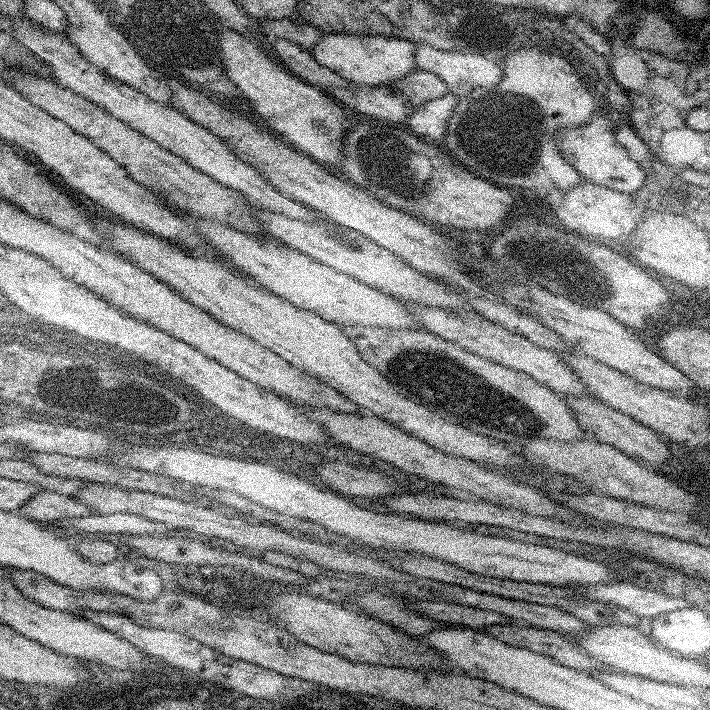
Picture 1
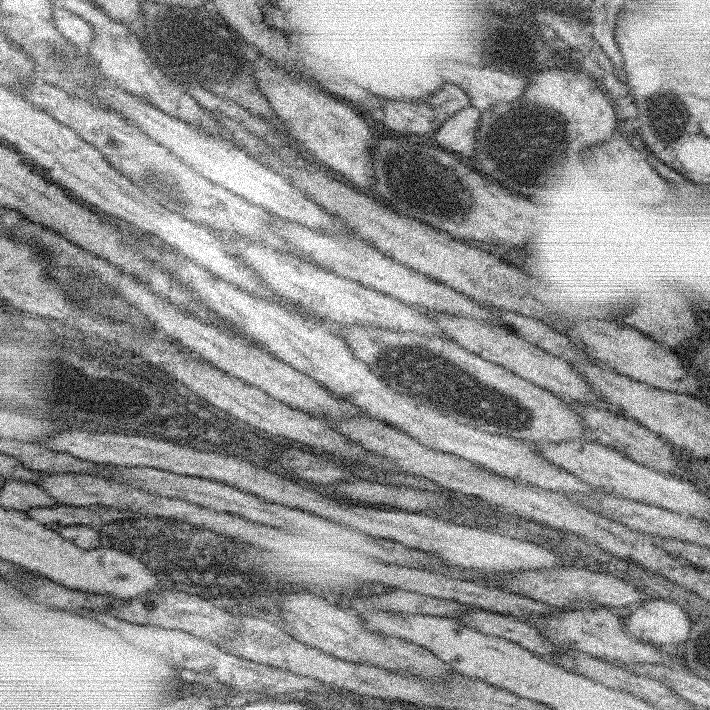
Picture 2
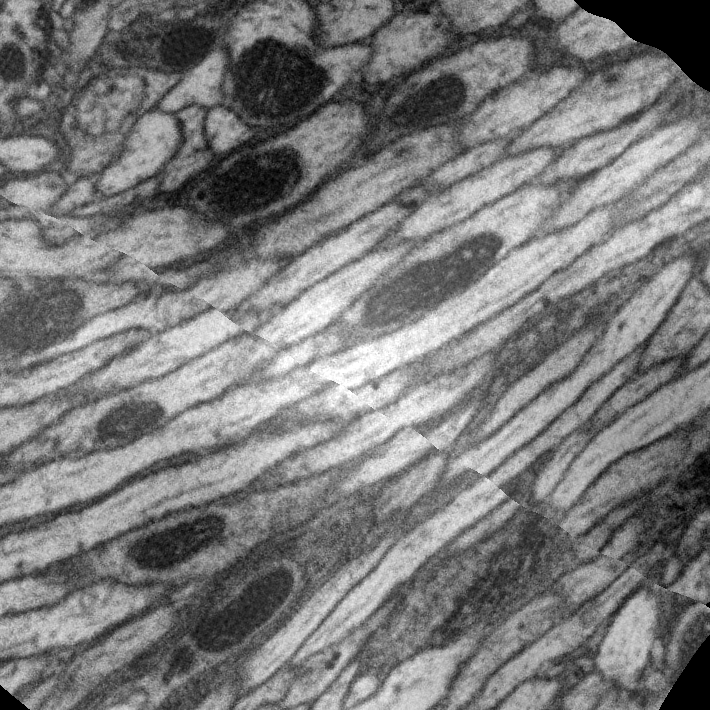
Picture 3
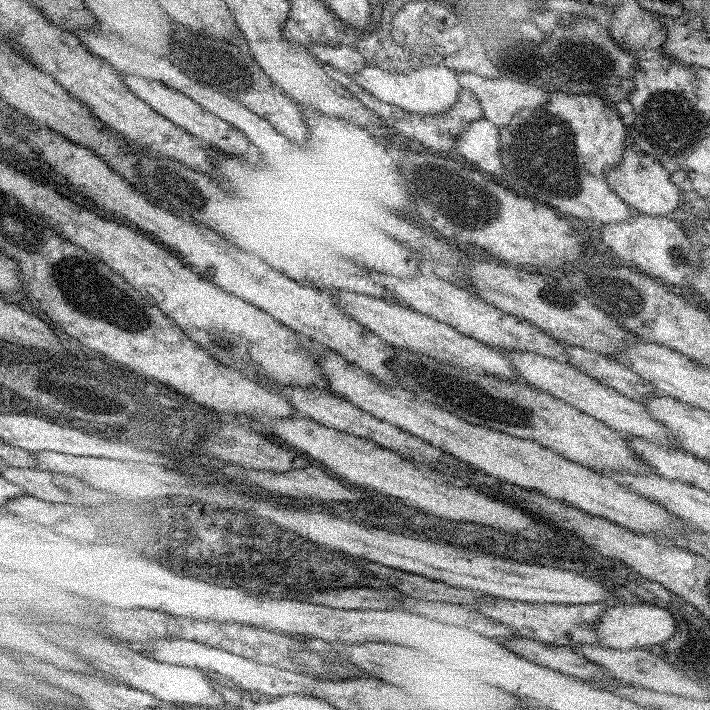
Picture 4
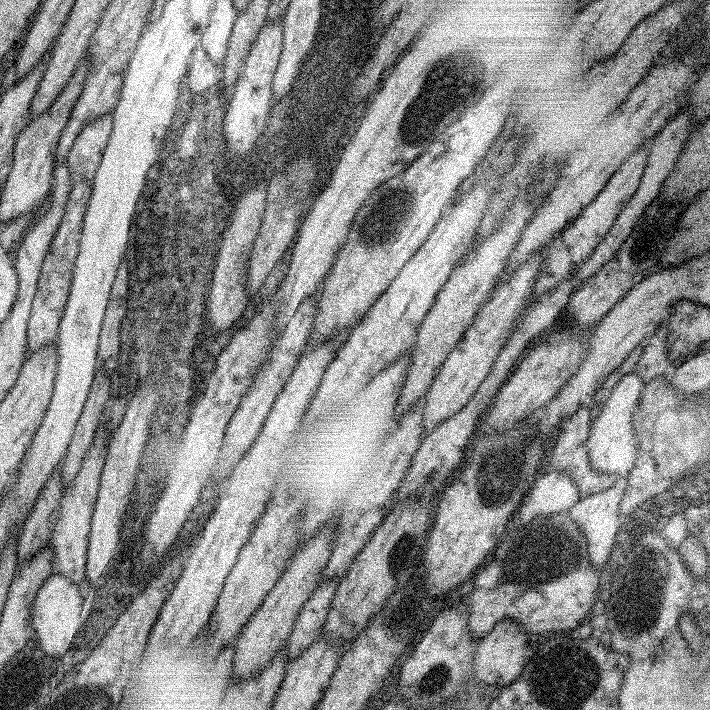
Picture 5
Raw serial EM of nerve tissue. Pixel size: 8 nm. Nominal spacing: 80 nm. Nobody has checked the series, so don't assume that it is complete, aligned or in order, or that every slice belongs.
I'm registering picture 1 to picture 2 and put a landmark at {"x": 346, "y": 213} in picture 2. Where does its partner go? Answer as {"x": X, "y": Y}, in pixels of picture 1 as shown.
{"x": 329, "y": 204}

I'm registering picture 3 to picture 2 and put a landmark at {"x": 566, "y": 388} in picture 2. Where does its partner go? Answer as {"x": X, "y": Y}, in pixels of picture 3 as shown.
{"x": 487, "y": 191}

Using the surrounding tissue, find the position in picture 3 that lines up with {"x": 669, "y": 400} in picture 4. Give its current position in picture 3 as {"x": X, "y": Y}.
{"x": 555, "y": 113}

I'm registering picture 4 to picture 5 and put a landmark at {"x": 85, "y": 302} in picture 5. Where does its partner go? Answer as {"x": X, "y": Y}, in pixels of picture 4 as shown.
{"x": 310, "y": 623}

